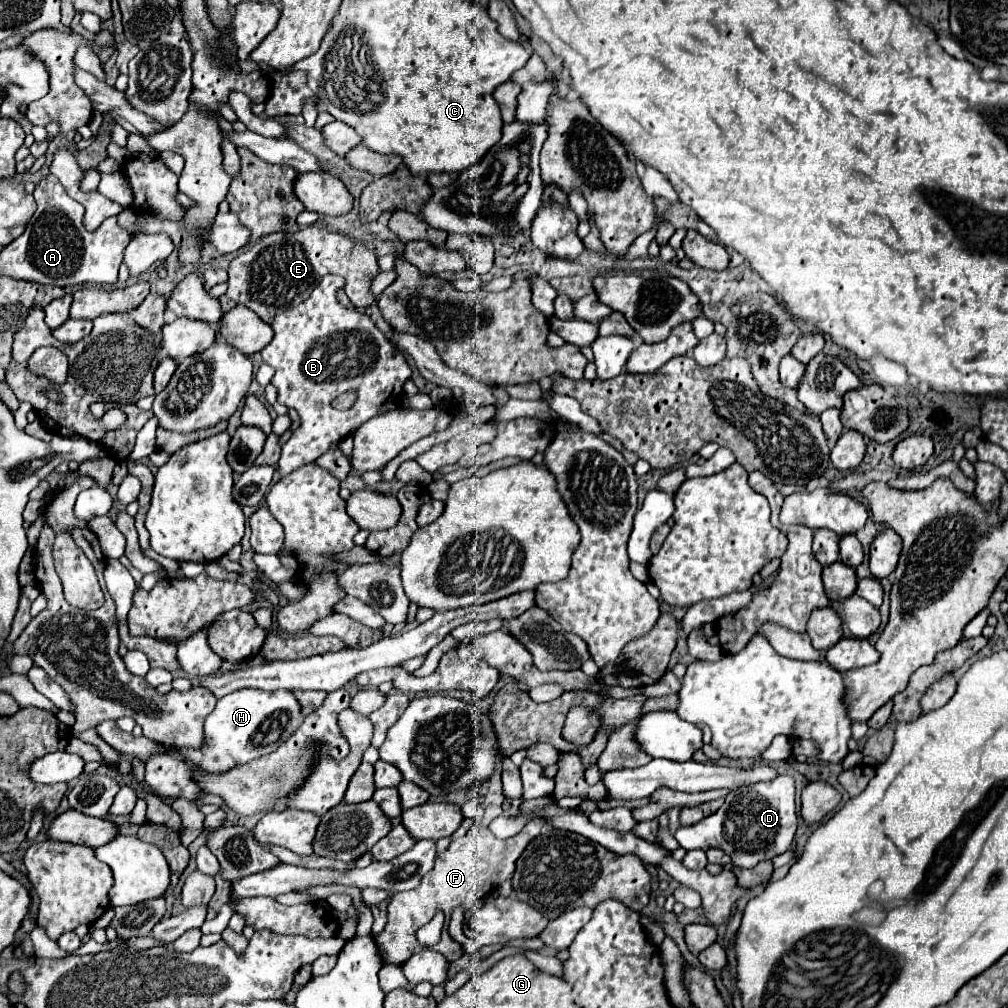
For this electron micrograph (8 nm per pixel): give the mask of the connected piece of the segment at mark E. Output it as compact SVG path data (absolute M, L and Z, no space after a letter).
M306 226L298 232L268 234L250 250L238 254L228 268L230 278L226 296L236 304L248 306L270 324L282 310L290 310L304 302L326 274L338 274L346 280L344 290L354 306L364 310L376 302L376 296L370 292L372 280L380 274L374 252L362 242L320 226Z

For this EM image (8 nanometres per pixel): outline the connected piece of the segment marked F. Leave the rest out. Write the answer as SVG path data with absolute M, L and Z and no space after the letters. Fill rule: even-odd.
M532 818L532 822L528 822L522 828L520 834L516 834L512 838L506 838L506 840L500 840L500 838L494 838L488 828L484 828L480 824L474 824L466 832L466 838L464 836L456 838L446 848L444 854L436 856L434 868L430 870L430 874L426 874L426 878L422 878L418 888L394 894L394 898L388 906L388 924L382 930L382 934L378 936L378 942L386 948L386 962L402 966L412 954L422 950L422 944L416 940L416 930L422 928L424 924L428 924L434 918L436 910L444 912L446 922L444 922L444 928L442 928L440 942L436 942L434 946L428 946L428 948L444 954L448 962L460 958L462 956L462 946L458 942L454 942L448 934L448 922L450 922L452 910L456 906L460 906L462 902L466 902L468 898L482 898L480 894L488 896L492 890L496 890L500 886L500 882L512 878L518 856L524 852L528 842L534 840L538 834L542 834L547 826L547 822L544 822L544 820ZM480 890L490 890L490 892L480 892Z

